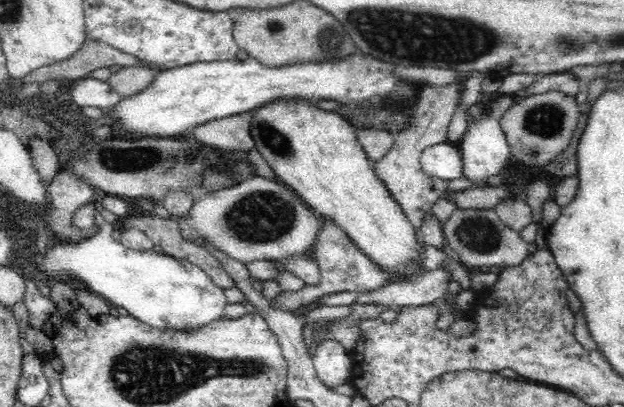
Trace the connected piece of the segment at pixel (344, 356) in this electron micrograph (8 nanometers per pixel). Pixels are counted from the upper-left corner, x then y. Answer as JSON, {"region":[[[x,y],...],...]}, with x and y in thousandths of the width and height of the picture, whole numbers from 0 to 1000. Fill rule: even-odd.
{"region":[[[529,830],[508,850],[502,877],[510,931],[526,958],[564,941],[564,887],[564,870],[558,867],[542,838]]]}

